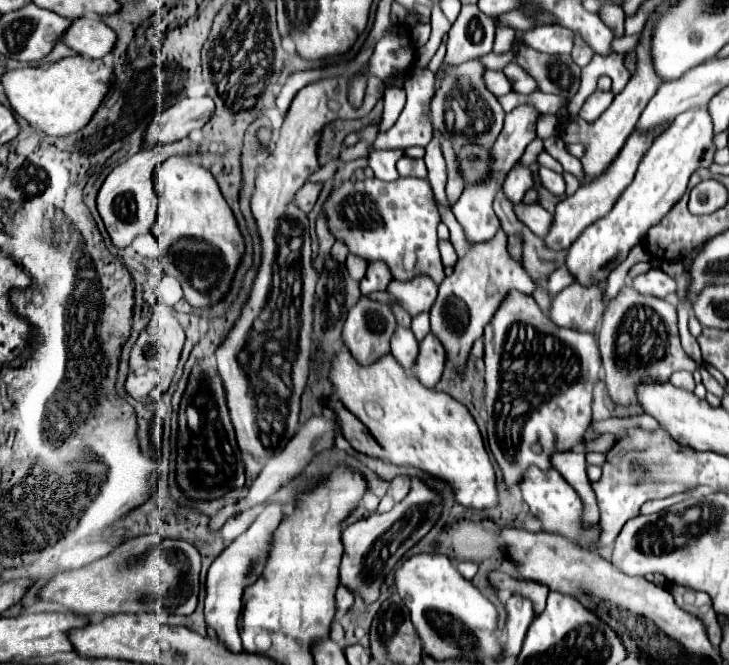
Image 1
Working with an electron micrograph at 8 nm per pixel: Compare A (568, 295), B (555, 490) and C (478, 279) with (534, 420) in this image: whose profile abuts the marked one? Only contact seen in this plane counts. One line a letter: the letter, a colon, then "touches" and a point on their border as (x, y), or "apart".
A: touches (567, 327)
B: touches (527, 469)
C: touches (499, 305)

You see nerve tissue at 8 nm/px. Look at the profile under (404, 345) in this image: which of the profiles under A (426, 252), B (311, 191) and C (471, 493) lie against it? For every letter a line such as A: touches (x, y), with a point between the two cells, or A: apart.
A: apart
B: apart
C: touches (398, 362)

